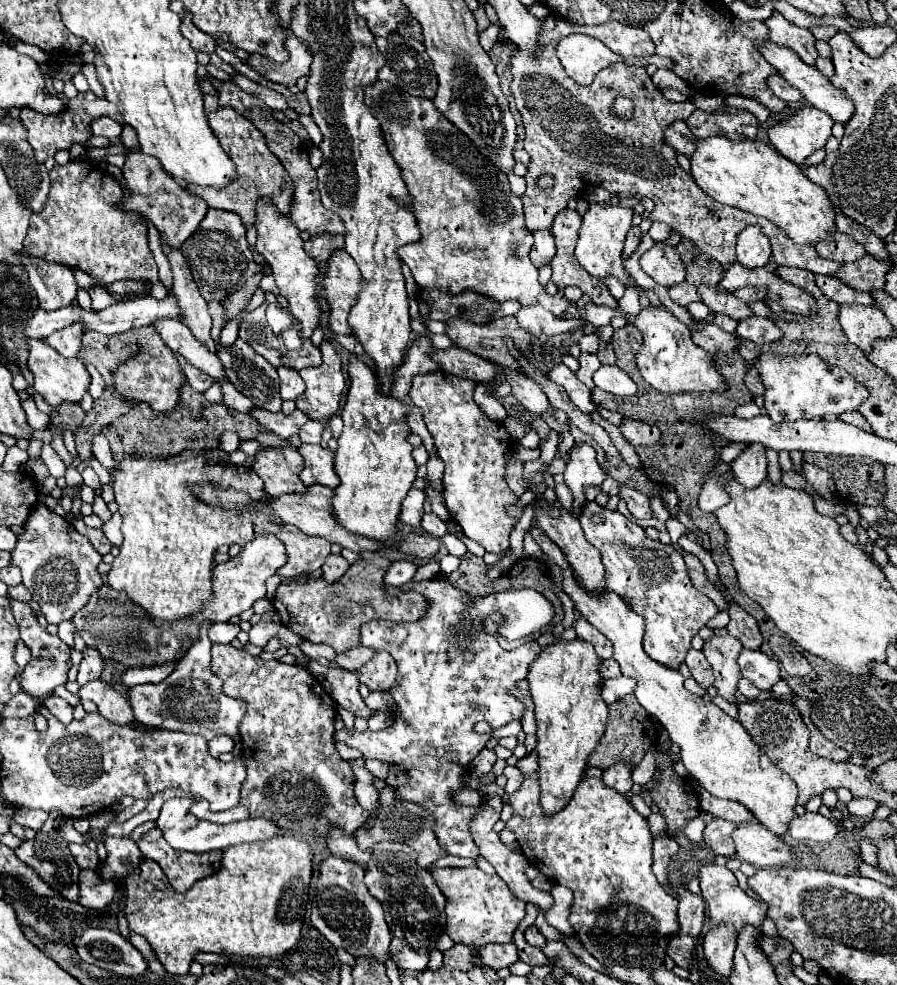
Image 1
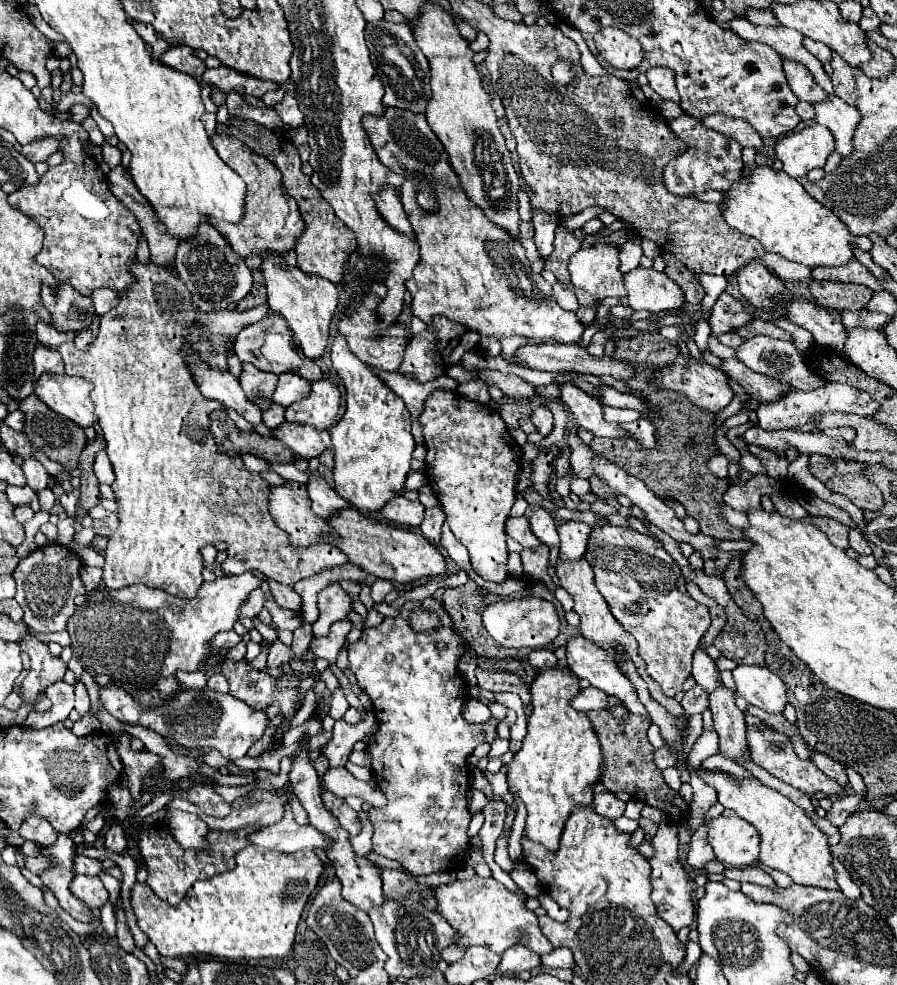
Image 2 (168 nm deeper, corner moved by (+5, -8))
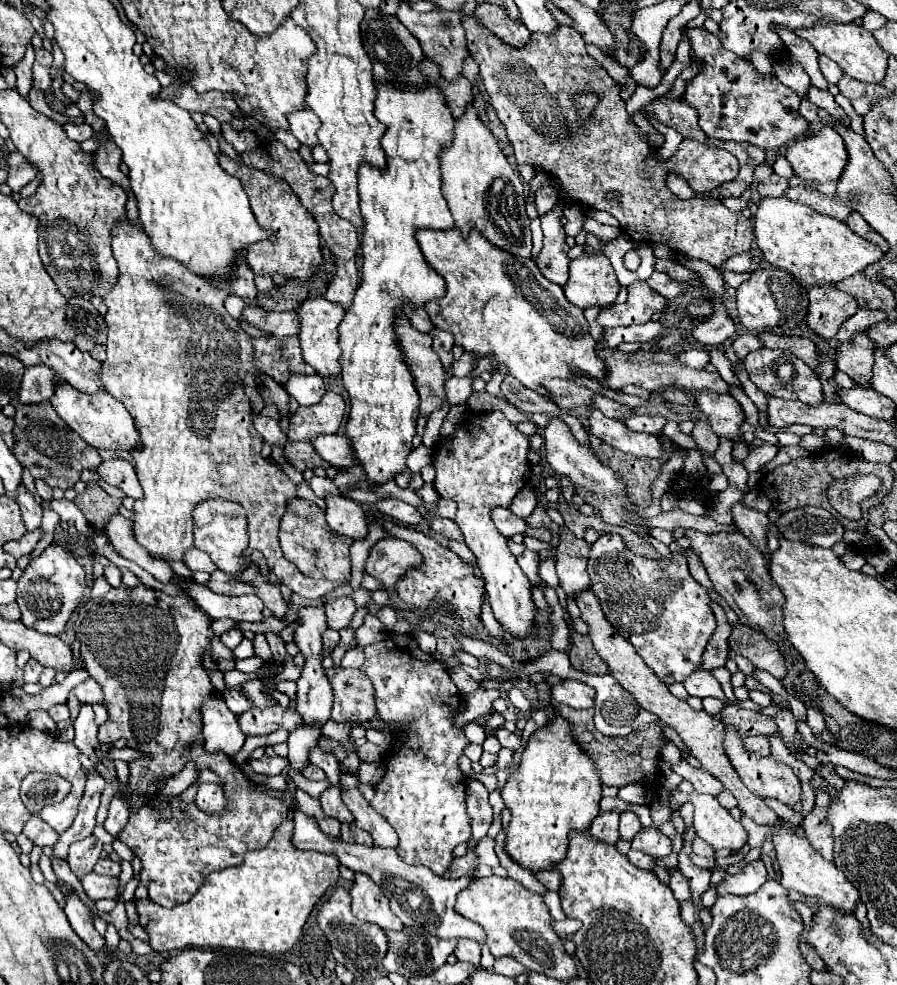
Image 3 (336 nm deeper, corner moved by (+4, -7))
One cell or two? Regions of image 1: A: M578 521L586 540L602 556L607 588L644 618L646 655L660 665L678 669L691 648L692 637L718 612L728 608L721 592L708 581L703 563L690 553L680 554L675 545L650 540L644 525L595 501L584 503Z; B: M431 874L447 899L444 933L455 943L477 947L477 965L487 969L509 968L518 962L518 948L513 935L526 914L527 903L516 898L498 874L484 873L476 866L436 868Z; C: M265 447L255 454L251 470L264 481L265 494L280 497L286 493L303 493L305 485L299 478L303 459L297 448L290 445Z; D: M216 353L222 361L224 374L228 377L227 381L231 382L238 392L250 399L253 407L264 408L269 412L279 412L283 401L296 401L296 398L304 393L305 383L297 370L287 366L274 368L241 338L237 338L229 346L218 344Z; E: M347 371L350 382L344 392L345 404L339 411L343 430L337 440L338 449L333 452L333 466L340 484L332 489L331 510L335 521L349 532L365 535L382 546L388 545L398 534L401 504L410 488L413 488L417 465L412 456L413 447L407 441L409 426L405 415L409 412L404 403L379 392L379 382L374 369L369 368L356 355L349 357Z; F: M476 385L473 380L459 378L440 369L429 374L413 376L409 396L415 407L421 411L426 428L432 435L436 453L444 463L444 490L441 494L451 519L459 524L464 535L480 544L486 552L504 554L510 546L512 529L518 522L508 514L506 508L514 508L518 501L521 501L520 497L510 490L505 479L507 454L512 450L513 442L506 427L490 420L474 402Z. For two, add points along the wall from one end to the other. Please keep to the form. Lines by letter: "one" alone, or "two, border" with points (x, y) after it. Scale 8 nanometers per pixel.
A: two, border (683, 555), (682, 557), (691, 583), (720, 610)
B: two, border (512, 941), (504, 943), (491, 942), (477, 947)
C: one
D: two, border (277, 369), (278, 392), (283, 400)
E: one
F: one

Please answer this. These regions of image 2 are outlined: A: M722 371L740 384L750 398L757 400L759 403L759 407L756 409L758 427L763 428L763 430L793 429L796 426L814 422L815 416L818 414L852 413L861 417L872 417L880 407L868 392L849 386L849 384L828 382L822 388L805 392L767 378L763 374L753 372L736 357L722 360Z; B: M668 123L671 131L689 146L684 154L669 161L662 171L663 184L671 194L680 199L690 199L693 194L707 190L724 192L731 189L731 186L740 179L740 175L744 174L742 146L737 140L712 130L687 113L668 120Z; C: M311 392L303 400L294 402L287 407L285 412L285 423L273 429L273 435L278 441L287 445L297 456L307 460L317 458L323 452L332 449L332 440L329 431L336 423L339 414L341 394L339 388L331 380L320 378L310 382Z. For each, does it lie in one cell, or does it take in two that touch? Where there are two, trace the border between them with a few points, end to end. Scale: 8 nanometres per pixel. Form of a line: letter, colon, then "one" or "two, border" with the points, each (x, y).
A: two, border (790, 387), (785, 394), (775, 401), (759, 403)
B: one
C: two, border (286, 421), (301, 425), (309, 424), (316, 429), (327, 431)

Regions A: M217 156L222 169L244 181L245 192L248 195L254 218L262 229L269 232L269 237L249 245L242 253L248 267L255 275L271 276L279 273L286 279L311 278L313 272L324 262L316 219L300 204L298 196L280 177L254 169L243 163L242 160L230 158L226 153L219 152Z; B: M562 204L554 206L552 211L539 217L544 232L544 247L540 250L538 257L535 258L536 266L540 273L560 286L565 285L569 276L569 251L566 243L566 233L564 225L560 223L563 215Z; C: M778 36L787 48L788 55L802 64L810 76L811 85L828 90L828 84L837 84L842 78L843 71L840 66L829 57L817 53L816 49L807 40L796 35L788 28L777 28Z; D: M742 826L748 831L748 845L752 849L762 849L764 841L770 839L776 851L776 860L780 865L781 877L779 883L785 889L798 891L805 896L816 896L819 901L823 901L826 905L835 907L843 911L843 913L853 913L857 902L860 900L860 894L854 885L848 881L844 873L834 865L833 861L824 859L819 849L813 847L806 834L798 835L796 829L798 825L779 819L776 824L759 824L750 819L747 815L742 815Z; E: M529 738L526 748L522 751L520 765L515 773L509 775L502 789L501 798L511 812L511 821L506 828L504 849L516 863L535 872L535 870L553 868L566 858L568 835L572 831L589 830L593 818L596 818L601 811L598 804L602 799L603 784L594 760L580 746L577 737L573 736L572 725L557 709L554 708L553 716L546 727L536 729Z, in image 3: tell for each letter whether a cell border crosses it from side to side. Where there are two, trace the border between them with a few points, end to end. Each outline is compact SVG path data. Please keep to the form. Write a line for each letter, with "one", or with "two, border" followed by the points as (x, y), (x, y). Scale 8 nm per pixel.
A: one
B: one
C: two, border (818, 53), (816, 59), (819, 71), (829, 83)
D: one
E: one

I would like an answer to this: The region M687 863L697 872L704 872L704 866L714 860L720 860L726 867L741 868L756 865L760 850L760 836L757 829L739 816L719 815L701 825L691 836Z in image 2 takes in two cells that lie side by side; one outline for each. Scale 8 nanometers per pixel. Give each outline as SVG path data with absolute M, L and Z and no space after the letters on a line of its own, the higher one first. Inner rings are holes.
M719 815L706 825L707 842L717 860L726 867L741 868L756 865L760 850L757 829L739 816Z
M705 825L698 827L691 836L687 863L697 872L704 872L704 866L716 858L714 850L707 842L707 828Z

